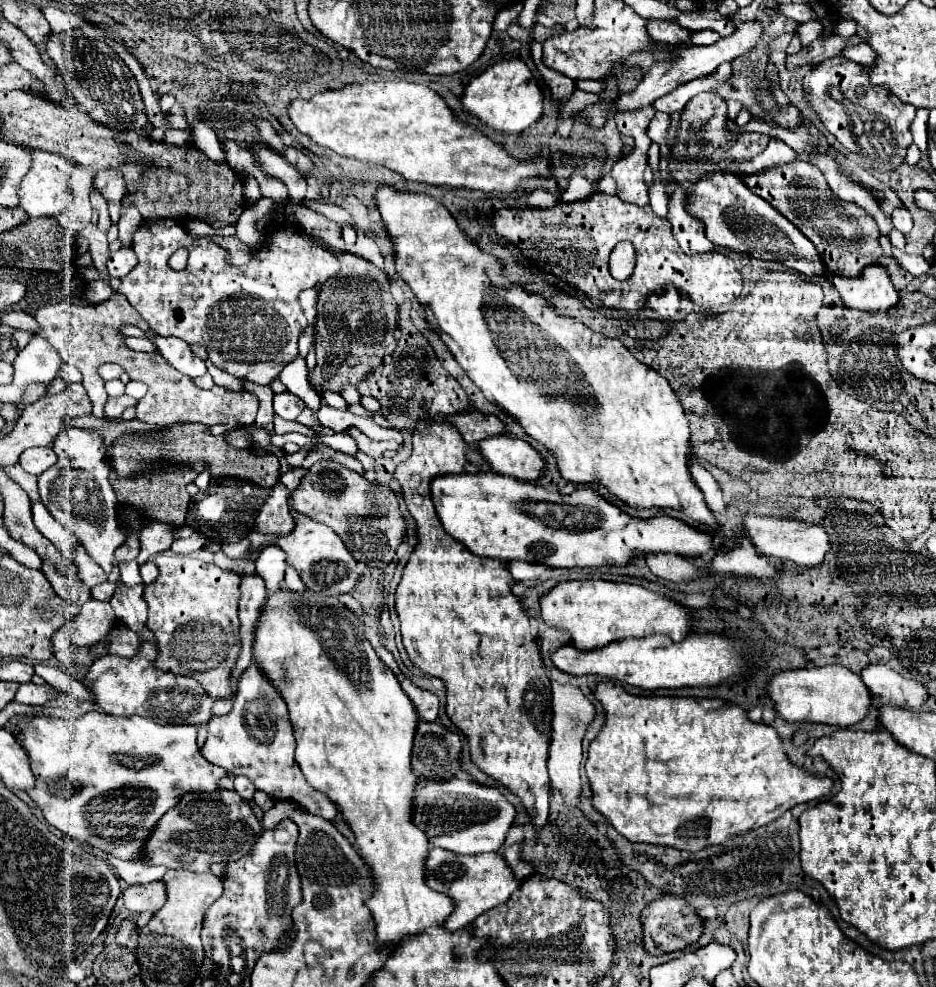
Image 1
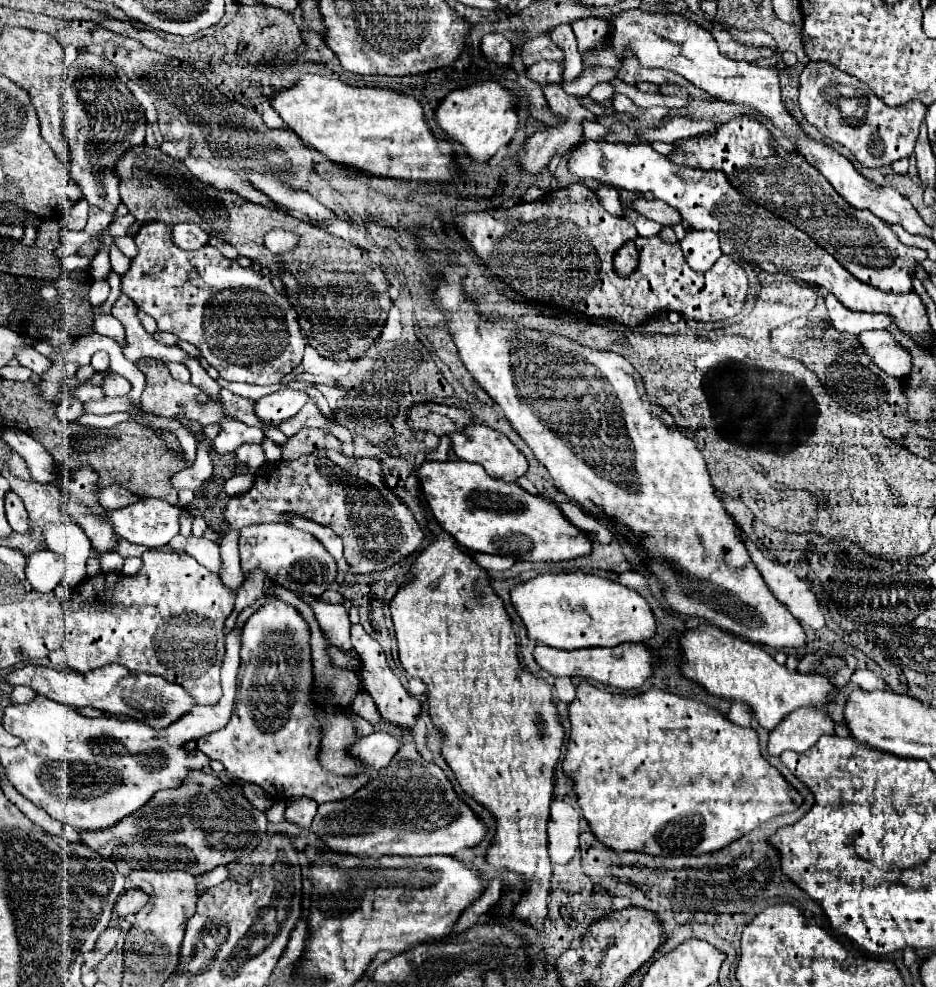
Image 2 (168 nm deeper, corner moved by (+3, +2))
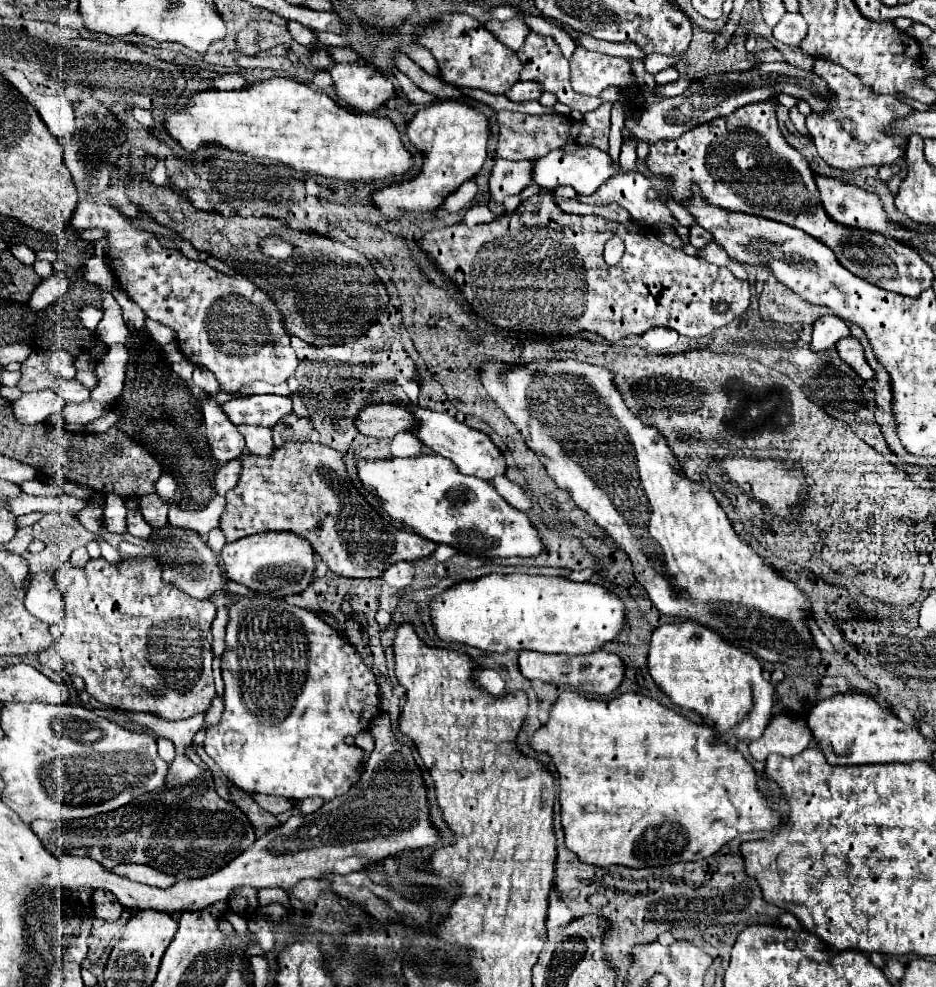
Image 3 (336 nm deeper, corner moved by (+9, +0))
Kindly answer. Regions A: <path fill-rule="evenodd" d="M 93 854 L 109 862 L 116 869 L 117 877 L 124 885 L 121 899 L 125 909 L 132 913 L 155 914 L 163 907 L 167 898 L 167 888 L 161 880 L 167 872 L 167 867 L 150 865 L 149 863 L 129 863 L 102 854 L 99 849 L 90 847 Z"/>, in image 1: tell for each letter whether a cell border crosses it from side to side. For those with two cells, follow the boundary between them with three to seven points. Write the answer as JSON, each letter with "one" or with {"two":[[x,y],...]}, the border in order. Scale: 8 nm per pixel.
{"A":{"two":[[160,880],[142,883],[124,886]]}}

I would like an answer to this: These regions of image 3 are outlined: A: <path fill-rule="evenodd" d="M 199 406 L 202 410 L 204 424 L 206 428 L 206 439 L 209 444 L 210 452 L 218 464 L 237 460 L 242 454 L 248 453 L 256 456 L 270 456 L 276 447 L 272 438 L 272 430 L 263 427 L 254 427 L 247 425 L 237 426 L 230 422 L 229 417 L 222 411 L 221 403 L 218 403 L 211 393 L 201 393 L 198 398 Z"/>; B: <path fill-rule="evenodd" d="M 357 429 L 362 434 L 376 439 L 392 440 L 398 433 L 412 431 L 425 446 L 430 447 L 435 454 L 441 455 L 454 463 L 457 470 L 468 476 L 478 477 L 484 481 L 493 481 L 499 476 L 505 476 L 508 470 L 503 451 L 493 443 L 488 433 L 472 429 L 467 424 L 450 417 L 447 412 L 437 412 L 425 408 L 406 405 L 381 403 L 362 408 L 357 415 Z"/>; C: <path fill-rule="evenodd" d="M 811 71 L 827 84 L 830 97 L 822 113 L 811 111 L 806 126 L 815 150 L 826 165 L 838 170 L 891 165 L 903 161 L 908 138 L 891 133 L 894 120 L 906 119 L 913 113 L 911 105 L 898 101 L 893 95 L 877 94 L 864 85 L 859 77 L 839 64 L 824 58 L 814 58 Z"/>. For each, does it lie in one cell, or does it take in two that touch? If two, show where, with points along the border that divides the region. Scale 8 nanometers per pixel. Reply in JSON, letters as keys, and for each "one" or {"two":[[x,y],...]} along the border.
{"A":{"two":[[238,426],[238,430],[245,441],[246,452]]},"B":{"two":[[405,405],[405,408],[417,423],[412,431]]},"C":"one"}

